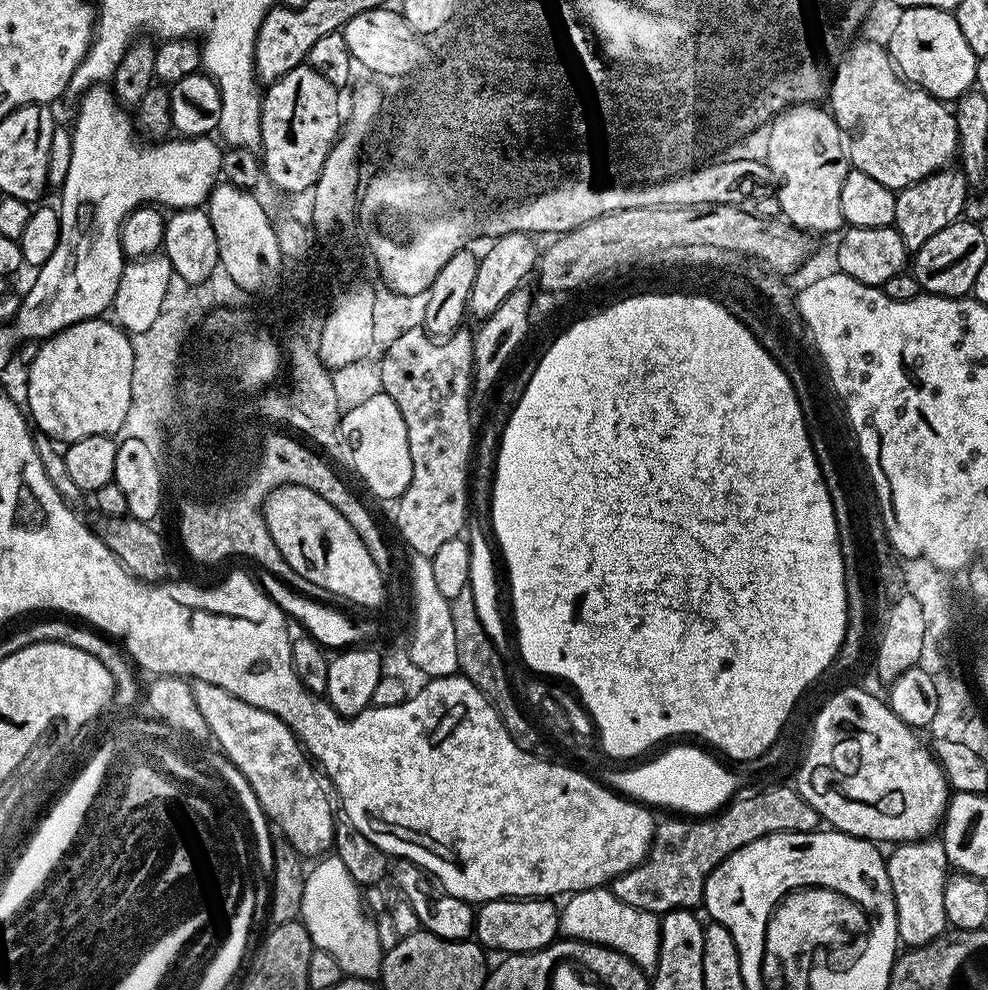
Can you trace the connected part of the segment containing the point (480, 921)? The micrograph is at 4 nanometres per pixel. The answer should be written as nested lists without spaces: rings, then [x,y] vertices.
[[[551,899],[487,900],[475,909],[474,936],[485,949],[497,948],[500,954],[537,952],[557,939],[560,929],[560,909]]]

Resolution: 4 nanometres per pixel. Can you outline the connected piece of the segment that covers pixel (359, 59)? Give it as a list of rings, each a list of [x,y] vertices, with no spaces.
[[[391,7],[375,8],[359,12],[350,22],[346,22],[342,29],[346,38],[346,46],[350,50],[353,61],[364,68],[369,68],[369,73],[378,75],[390,75],[399,78],[407,77],[415,73],[421,67],[420,59],[424,56],[424,48],[420,45],[421,37],[406,22],[406,18],[399,11],[391,12]]]

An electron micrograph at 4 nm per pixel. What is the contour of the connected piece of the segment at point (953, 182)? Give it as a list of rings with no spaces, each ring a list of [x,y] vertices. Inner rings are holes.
[[[952,166],[941,168],[940,171],[922,178],[916,184],[899,189],[896,198],[894,227],[900,233],[906,247],[915,250],[924,245],[926,238],[934,238],[934,234],[938,234],[938,230],[961,219],[964,206],[969,203],[969,200],[970,195],[963,173]]]

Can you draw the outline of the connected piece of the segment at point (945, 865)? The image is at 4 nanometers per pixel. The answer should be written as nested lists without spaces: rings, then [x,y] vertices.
[[[940,838],[900,842],[886,856],[892,893],[896,896],[896,934],[901,945],[909,949],[925,948],[949,927],[943,890],[949,871],[948,855]]]

